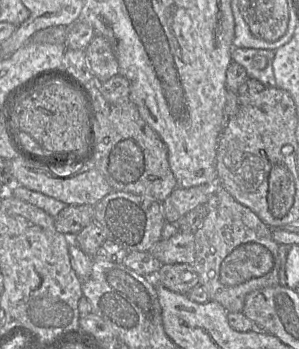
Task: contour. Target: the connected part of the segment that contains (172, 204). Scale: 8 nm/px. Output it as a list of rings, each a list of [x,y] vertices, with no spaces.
[[[218,178],[213,182],[190,188],[176,187],[161,203],[166,222],[177,223],[195,207],[206,204],[220,188],[222,187]]]

